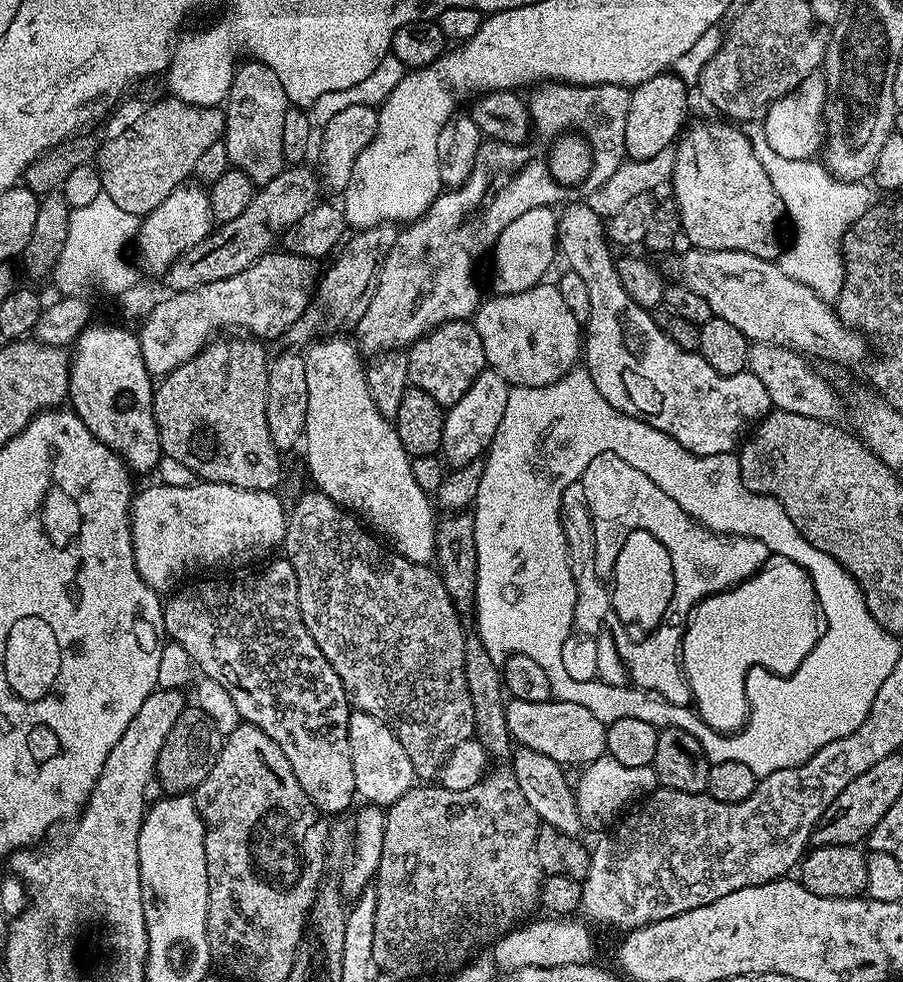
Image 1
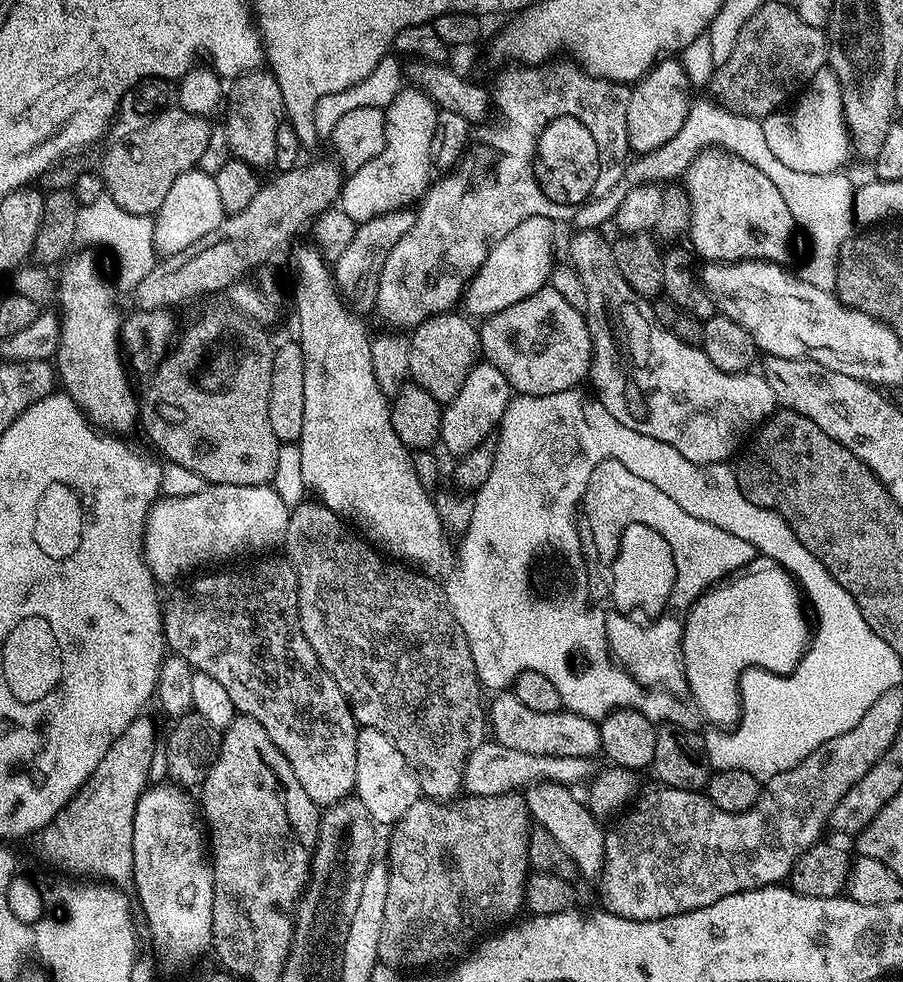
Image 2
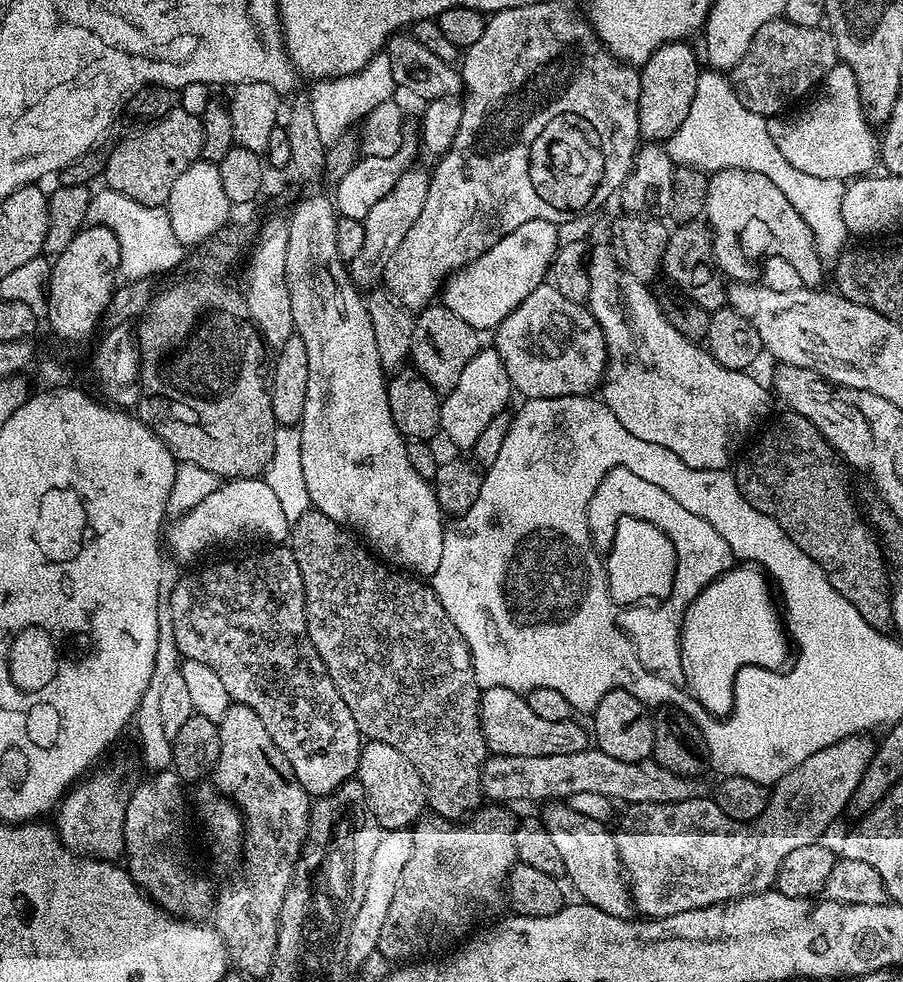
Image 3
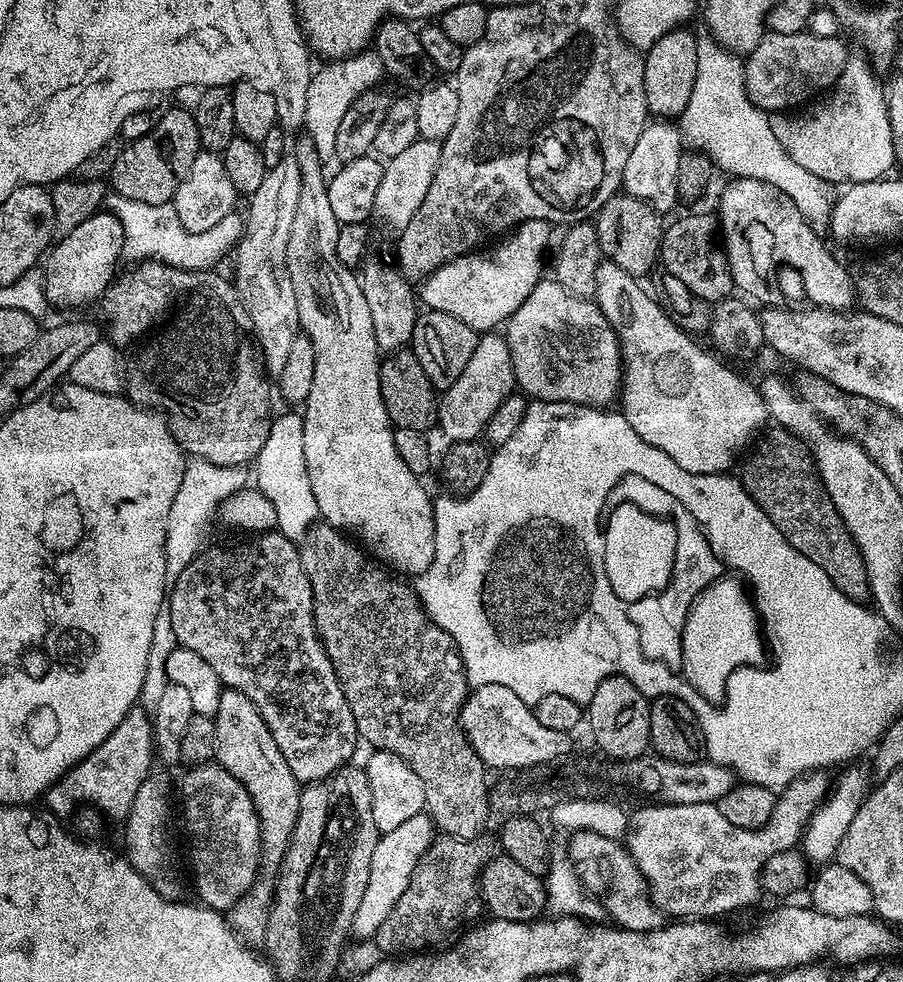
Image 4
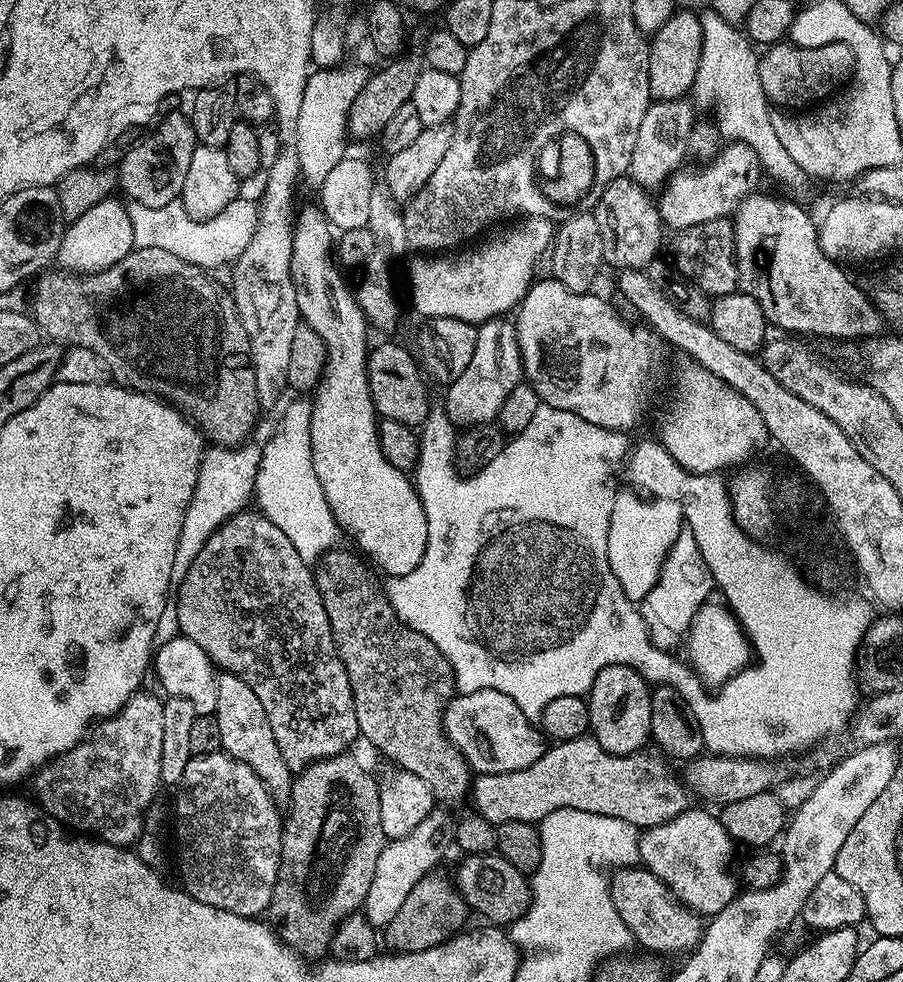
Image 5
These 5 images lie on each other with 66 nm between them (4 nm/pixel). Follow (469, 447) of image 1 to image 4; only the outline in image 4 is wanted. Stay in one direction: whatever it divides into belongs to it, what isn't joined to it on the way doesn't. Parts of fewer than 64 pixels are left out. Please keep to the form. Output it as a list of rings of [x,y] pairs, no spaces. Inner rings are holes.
[[[496,330],[483,333],[478,346],[474,346],[474,354],[470,358],[470,362],[466,362],[462,374],[458,374],[458,382],[454,382],[454,386],[443,389],[442,395],[439,397],[436,405],[438,428],[441,428],[449,436],[449,441],[452,442],[475,441],[477,438],[483,437],[484,427],[490,422],[494,410],[498,410],[498,406],[502,406],[502,402],[506,402],[506,398],[513,395],[515,388],[514,362],[507,339]]]

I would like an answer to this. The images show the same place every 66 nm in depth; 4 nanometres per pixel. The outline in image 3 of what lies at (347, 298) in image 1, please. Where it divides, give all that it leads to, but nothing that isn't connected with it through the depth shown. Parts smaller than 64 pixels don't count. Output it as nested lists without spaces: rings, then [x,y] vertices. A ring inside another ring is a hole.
[[[412,166],[404,171],[394,182],[386,198],[378,198],[378,202],[370,206],[370,214],[366,214],[363,218],[366,242],[362,242],[362,250],[358,250],[358,254],[350,262],[352,281],[361,290],[375,289],[378,282],[383,281],[386,262],[390,262],[390,254],[398,250],[398,242],[406,238],[418,214],[422,214],[422,205],[426,203],[426,190],[430,176],[427,171],[423,172],[422,169],[416,167]]]

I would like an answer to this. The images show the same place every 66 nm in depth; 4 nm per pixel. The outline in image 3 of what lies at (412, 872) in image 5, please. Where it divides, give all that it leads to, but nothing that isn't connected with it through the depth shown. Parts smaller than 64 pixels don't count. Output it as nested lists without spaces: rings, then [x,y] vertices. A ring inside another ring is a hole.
[[[407,827],[396,831],[385,831],[381,835],[378,847],[374,850],[374,858],[370,858],[370,874],[366,877],[366,894],[362,897],[362,906],[358,906],[358,914],[354,914],[354,922],[350,922],[347,959],[349,965],[362,965],[366,962],[366,958],[370,958],[372,952],[377,951],[378,938],[382,938],[382,925],[386,923],[390,901],[394,899],[398,878],[402,878],[402,870],[411,853],[412,833]]]

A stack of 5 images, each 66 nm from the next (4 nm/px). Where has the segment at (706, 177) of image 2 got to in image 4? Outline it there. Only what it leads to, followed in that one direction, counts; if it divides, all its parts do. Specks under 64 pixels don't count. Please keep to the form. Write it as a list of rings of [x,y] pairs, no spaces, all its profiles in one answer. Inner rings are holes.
[[[741,176],[728,183],[732,184],[726,185],[724,193],[720,196],[718,219],[722,233],[722,247],[728,256],[733,285],[739,291],[741,288],[745,292],[741,293],[753,301],[768,300],[776,292],[775,286],[768,284],[768,279],[775,274],[776,264],[785,264],[800,275],[800,280],[804,283],[804,292],[808,295],[809,305],[817,308],[830,308],[833,312],[851,309],[854,304],[854,293],[849,269],[844,269],[836,261],[835,254],[816,237],[817,229],[808,223],[808,219],[800,213],[798,206],[794,206],[794,202],[786,198],[782,190],[761,180]]]

